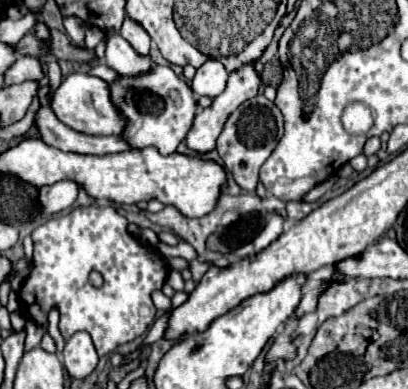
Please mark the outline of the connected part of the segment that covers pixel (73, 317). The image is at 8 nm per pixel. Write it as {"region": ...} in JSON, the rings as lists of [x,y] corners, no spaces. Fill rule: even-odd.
{"region":[[[79,206],[65,216],[57,216],[41,224],[39,228],[35,228],[31,236],[33,236],[31,270],[19,290],[19,304],[25,317],[31,320],[37,318],[36,324],[47,327],[48,313],[53,308],[57,308],[59,330],[63,338],[69,340],[75,332],[85,330],[91,334],[99,356],[111,354],[117,346],[145,334],[147,328],[155,322],[157,308],[153,306],[151,294],[163,288],[167,280],[167,272],[169,272],[167,262],[149,244],[143,244],[137,236],[127,232],[125,216],[121,216],[113,206]],[[91,270],[101,272],[105,280],[101,288],[93,288],[89,284]]]}

